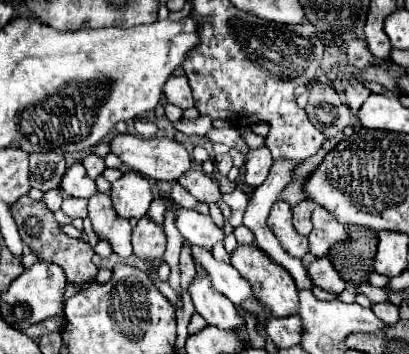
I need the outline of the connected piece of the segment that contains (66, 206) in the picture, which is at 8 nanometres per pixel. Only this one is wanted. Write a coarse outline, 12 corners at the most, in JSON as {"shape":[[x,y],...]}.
{"shape":[[63,199],[63,209],[71,219],[88,215],[87,199]]}

